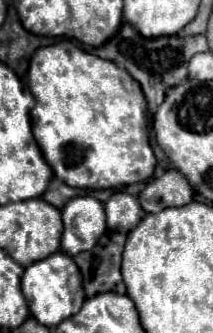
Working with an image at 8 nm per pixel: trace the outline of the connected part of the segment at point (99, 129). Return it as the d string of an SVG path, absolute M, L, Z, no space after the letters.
M65 39L49 47L39 47L33 53L27 79L29 91L35 97L35 107L31 109L33 135L55 177L81 189L119 189L153 175L155 155L149 145L147 101L141 85L127 71L107 59L85 53Z

